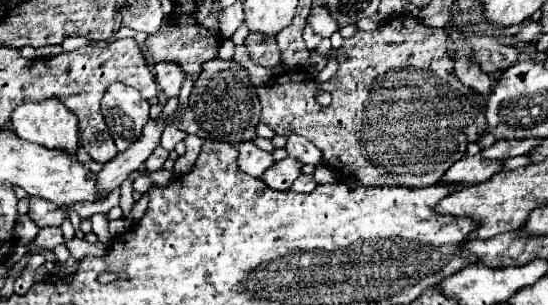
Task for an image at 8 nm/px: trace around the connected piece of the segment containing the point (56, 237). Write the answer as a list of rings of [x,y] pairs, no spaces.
[[[43,227],[31,245],[45,247],[45,249],[53,249],[53,247],[59,245],[59,243],[63,243],[63,233],[61,233],[61,229],[59,229],[59,227]]]

